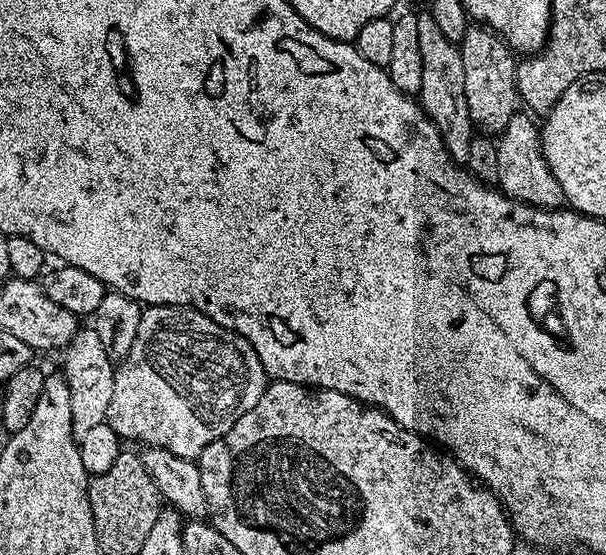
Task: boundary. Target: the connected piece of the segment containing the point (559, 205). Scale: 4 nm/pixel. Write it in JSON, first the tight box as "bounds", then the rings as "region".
{"bounds":[496,114,566,209],"region":[[[529,114],[515,115],[496,137],[499,154],[499,178],[496,187],[509,199],[518,200],[521,204],[530,204],[533,208],[564,209],[566,203],[563,186],[555,182],[555,174],[551,174],[551,168],[543,158],[539,128],[536,123],[533,125],[532,119],[534,120],[534,117]]]}

